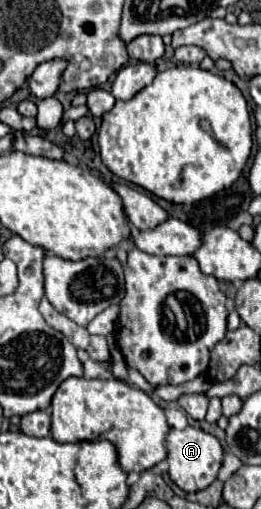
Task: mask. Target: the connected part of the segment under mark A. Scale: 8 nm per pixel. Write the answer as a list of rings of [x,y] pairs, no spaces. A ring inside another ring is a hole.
[[[185,427],[183,431],[171,429],[165,439],[165,447],[167,447],[169,477],[183,491],[187,493],[203,491],[217,479],[217,471],[223,461],[223,447],[215,435],[205,433],[201,427]]]

